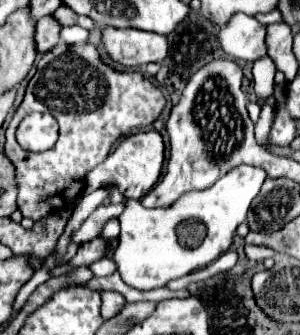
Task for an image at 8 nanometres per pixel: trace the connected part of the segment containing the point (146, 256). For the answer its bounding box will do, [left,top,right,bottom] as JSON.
[110,165,268,291]

